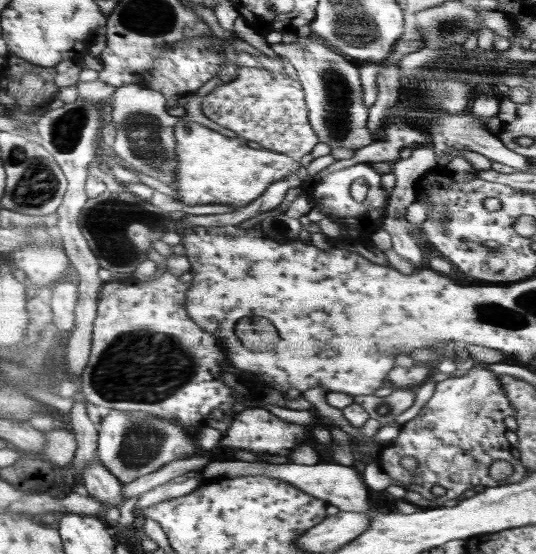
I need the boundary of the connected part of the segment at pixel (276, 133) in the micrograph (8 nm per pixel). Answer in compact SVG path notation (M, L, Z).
M256 66L239 67L232 81L215 87L202 97L202 114L232 130L240 139L255 141L263 148L285 153L292 161L300 162L301 157L310 153L319 141L309 123L302 85L292 79L283 73L272 73Z

